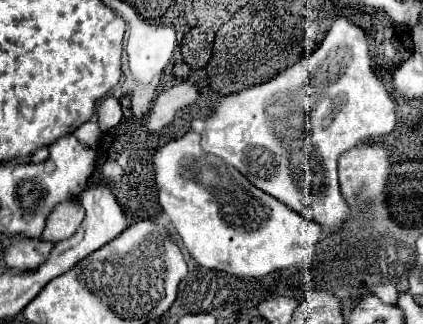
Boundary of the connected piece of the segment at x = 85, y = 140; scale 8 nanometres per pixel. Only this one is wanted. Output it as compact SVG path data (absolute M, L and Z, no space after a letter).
M87 121L85 125L81 125L75 133L73 133L83 145L87 147L97 147L99 145L99 139L101 139L101 131L97 127L95 121Z

